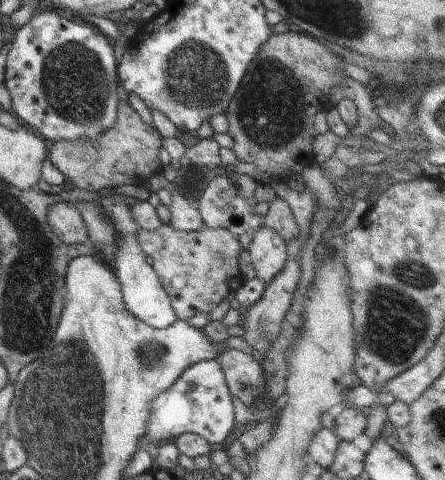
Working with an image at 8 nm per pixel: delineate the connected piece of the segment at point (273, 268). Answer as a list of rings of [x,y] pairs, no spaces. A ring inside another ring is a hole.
[[[263,224],[254,234],[248,252],[257,277],[267,283],[285,266],[288,254],[286,242],[272,228]]]

